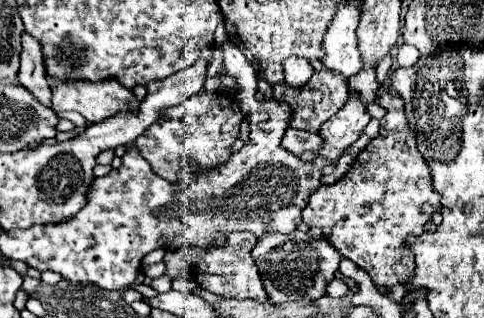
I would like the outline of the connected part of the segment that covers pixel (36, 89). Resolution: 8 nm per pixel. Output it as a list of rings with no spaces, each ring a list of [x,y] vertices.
[[[27,31],[21,33],[21,69],[19,69],[19,81],[25,87],[31,87],[31,93],[43,101],[43,105],[51,107],[51,89],[45,81],[45,65],[43,65],[43,53],[41,43],[35,41],[35,37],[29,37]]]

